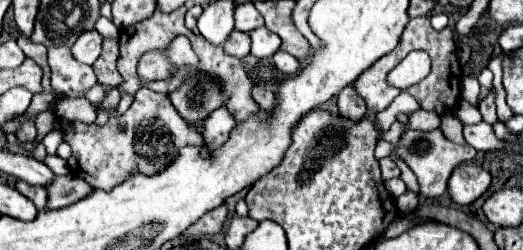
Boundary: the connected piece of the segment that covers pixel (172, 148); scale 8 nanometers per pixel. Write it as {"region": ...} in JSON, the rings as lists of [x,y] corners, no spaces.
{"region":[[[141,86],[135,94],[135,102],[129,106],[129,110],[123,116],[115,116],[115,108],[119,104],[119,92],[115,88],[109,90],[103,104],[99,108],[111,108],[111,118],[105,126],[95,124],[81,124],[81,122],[67,122],[57,120],[55,128],[65,130],[65,142],[71,144],[71,158],[69,166],[73,172],[73,166],[77,168],[77,174],[85,178],[93,188],[101,190],[113,190],[119,186],[127,176],[133,176],[135,172],[143,172],[145,176],[161,172],[179,156],[179,150],[183,146],[197,146],[203,156],[209,156],[209,152],[203,148],[203,138],[189,130],[187,122],[177,114],[173,104],[165,94],[157,94],[149,90],[147,86]]]}

